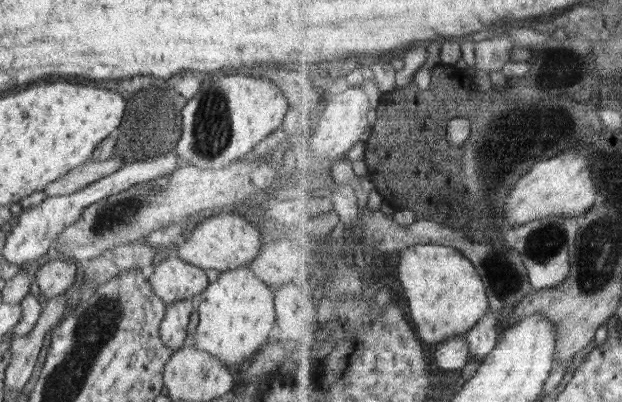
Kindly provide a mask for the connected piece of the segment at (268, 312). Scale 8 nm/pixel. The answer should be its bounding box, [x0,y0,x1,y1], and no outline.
[194,267,276,367]

